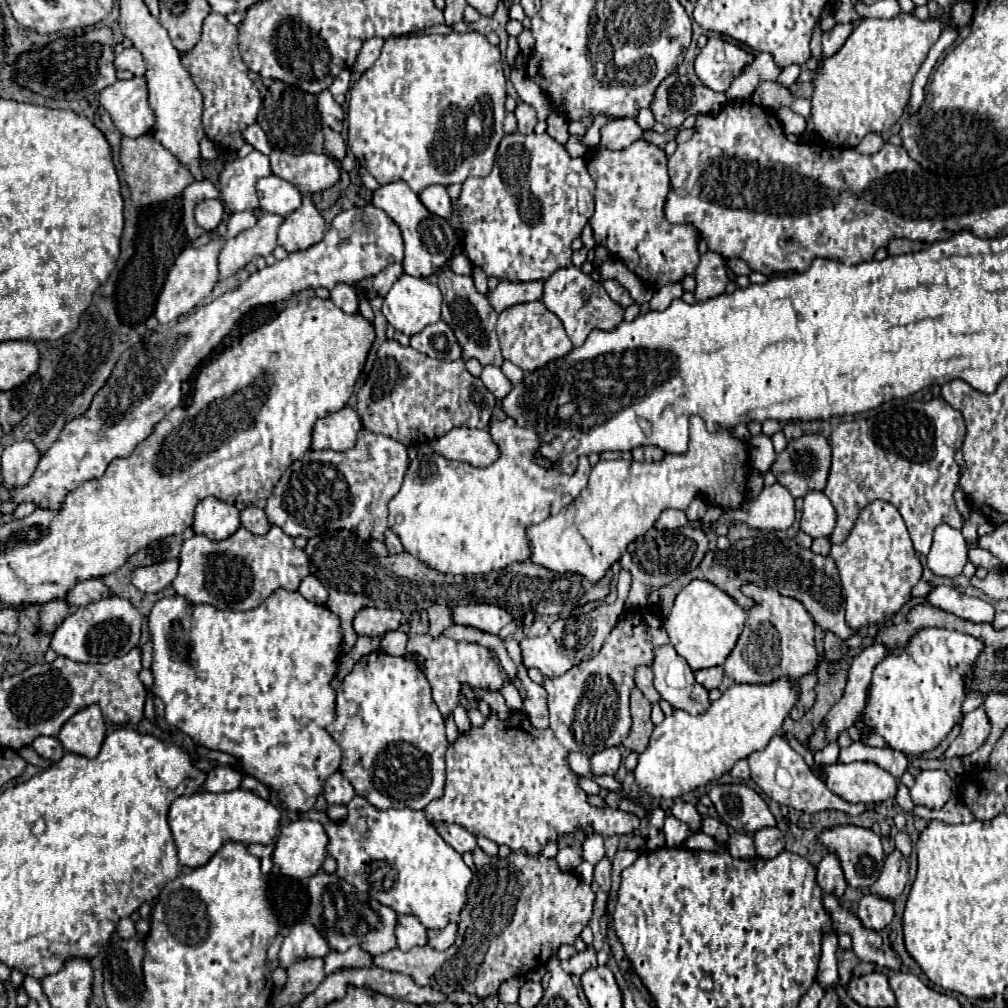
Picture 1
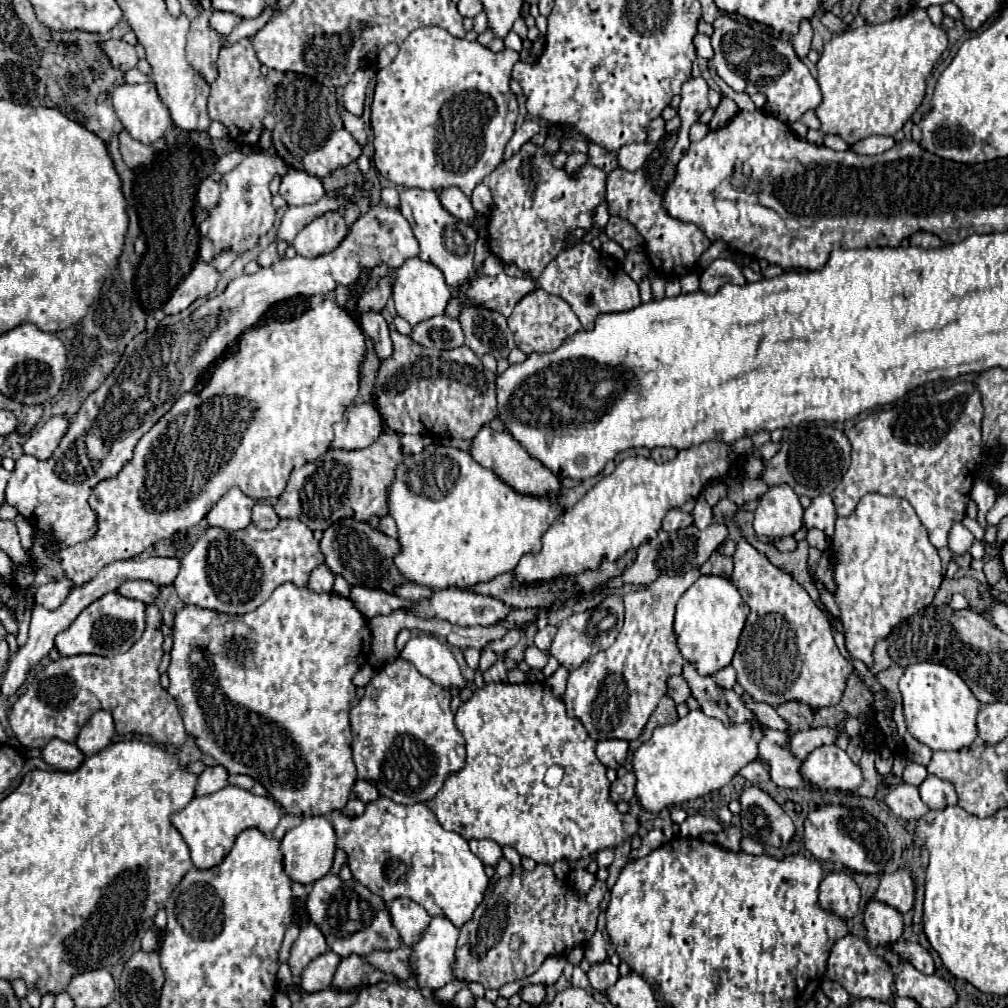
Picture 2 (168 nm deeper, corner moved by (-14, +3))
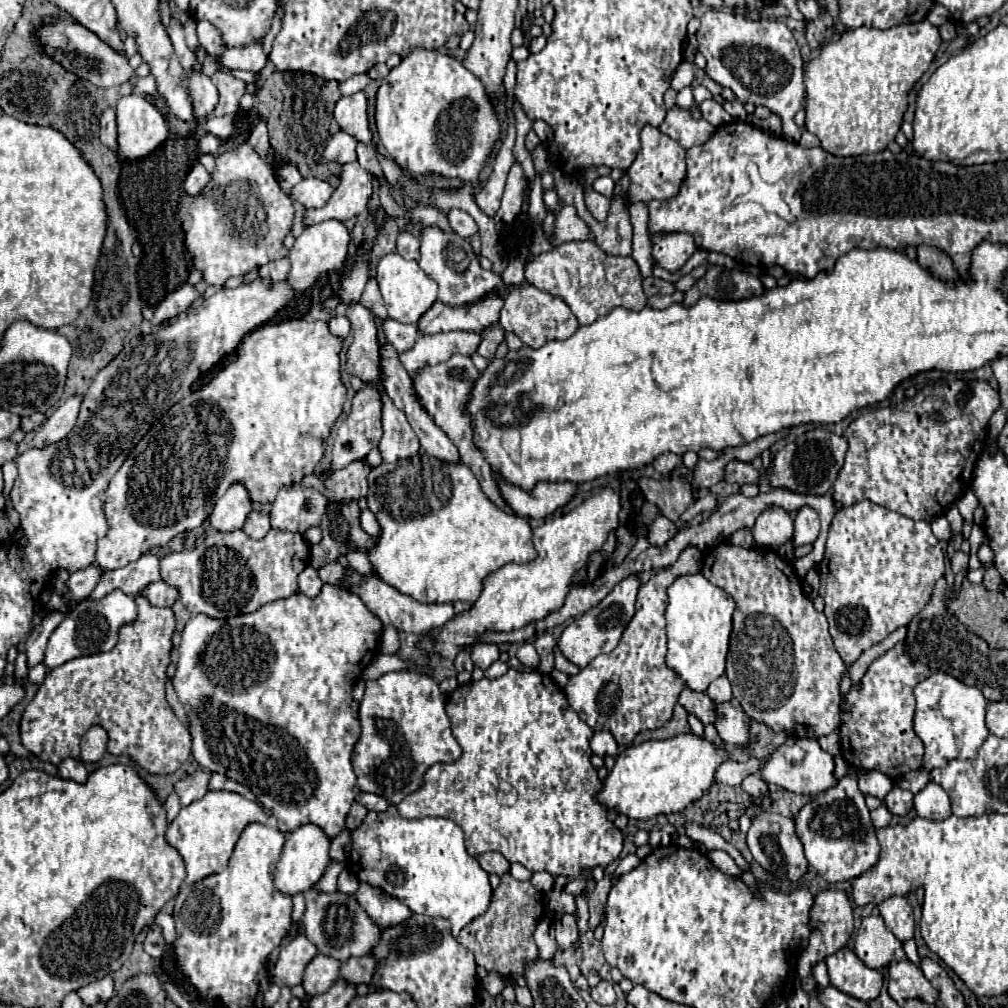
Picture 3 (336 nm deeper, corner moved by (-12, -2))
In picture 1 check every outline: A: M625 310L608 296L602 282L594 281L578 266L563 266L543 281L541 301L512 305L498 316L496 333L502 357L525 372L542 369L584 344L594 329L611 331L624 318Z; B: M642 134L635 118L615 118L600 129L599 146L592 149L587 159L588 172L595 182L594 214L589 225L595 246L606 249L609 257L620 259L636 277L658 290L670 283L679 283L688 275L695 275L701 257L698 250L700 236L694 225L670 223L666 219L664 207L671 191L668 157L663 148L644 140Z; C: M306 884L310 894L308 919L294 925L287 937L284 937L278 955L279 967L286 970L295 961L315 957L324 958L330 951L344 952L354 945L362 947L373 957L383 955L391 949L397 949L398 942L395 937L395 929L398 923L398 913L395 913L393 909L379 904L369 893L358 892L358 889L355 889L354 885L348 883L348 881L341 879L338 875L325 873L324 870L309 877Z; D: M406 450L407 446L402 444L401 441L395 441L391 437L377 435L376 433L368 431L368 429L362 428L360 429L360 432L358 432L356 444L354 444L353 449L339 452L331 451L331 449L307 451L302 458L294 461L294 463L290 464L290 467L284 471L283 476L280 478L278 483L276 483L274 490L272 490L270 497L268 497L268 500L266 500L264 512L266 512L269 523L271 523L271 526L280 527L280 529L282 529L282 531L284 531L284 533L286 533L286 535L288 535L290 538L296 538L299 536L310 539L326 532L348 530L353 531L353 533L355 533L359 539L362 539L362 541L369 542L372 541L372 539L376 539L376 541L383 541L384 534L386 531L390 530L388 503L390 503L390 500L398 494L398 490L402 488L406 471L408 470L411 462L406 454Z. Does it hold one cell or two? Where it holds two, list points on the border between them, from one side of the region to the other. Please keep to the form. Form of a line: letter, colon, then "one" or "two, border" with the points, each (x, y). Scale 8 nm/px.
A: two, border (541, 301), (561, 322), (573, 347)
B: two, border (641, 138), (621, 149), (609, 149), (599, 146)
C: two, border (307, 919), (320, 934), (332, 950)
D: one

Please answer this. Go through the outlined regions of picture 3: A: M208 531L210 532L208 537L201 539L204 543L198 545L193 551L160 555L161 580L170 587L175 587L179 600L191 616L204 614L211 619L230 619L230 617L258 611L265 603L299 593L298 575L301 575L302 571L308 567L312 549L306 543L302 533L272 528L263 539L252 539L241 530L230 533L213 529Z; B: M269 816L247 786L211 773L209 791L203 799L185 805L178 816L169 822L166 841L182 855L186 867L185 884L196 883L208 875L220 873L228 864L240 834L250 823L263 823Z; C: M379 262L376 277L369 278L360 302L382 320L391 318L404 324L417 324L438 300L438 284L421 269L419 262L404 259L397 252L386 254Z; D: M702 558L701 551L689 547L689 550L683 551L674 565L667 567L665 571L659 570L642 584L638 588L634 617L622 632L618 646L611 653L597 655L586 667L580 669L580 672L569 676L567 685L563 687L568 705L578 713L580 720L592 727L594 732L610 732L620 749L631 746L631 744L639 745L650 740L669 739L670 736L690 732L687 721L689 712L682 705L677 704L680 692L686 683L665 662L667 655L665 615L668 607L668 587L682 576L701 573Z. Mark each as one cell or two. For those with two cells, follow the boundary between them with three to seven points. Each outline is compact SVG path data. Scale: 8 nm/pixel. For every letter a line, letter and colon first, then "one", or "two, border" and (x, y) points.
A: one
B: two, border (209, 790), (230, 790), (245, 796), (249, 800), (256, 801)
C: two, border (375, 278), (387, 313), (391, 317)
D: two, border (677, 704), (673, 707), (670, 717), (661, 726), (642, 730), (632, 740), (633, 743)

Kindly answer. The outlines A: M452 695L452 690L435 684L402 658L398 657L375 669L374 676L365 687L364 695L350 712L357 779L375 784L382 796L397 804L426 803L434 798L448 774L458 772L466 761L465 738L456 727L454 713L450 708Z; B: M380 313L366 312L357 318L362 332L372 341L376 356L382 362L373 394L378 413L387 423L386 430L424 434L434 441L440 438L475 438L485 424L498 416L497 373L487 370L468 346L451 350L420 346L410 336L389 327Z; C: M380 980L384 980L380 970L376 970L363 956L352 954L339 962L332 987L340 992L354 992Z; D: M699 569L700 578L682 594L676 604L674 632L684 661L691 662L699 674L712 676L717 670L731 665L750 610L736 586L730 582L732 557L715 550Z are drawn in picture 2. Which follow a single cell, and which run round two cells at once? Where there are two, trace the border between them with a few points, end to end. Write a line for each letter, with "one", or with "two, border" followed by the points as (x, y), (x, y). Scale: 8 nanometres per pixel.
A: one
B: two, border (391, 327), (392, 353), (381, 361)
C: one
D: two, border (701, 575), (720, 575), (729, 579)

